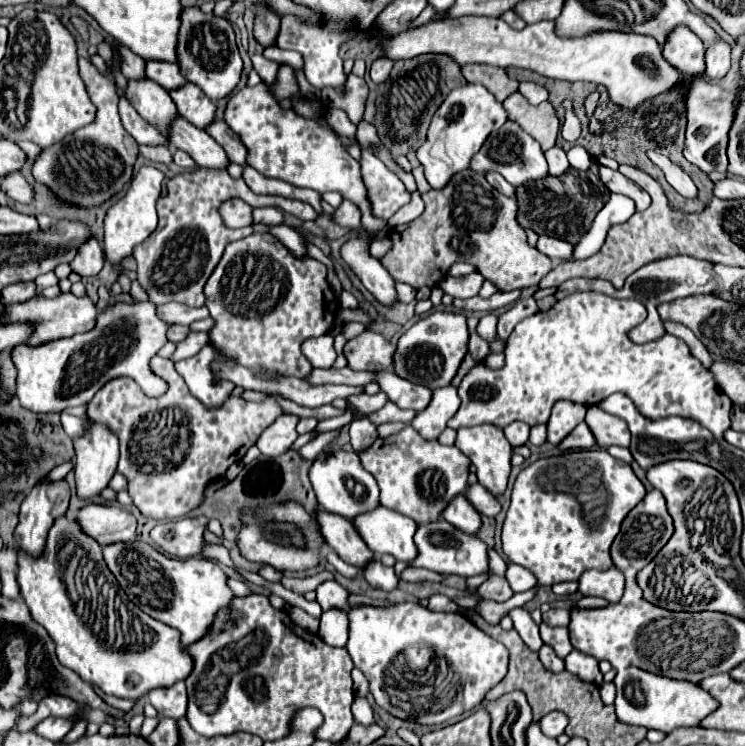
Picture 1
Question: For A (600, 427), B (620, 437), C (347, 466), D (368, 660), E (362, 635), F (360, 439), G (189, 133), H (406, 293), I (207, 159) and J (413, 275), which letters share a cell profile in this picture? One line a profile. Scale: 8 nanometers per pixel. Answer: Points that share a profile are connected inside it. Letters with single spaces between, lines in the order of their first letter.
A B
C
D E
F
G I
H
J

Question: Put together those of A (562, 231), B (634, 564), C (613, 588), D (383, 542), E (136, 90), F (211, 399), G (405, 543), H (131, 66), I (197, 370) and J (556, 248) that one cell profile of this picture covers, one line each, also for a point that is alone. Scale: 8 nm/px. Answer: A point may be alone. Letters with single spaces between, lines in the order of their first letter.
A
B
C
D G
E
F I
H
J

